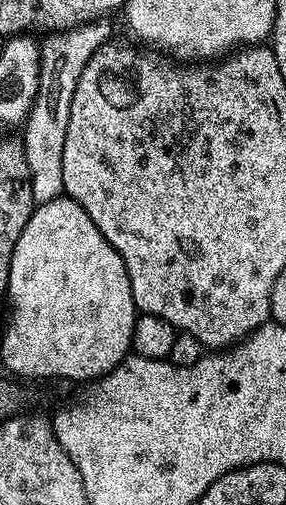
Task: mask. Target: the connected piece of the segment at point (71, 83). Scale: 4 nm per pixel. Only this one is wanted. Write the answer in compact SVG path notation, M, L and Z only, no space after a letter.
M94 19L92 23L70 27L68 31L50 32L42 40L39 48L41 73L37 97L27 115L27 122L21 127L25 161L29 165L31 192L36 204L48 203L64 194L65 132L69 129L69 109L73 105L73 89L77 89L77 81L81 81L81 69L89 65L89 57L93 57L95 50L112 38L109 24L107 19Z

